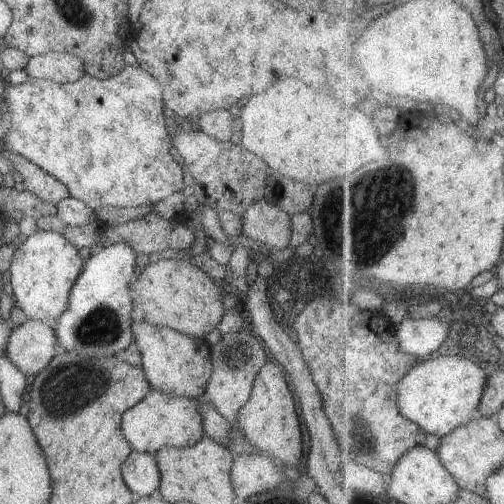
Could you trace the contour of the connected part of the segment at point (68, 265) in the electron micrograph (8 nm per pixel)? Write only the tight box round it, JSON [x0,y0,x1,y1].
[8,231,83,324]

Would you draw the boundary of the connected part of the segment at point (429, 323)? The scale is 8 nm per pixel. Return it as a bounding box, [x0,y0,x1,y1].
[396,315,451,360]

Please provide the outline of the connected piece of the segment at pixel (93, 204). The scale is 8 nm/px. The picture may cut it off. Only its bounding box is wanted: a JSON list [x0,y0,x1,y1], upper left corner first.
[2,65,184,211]

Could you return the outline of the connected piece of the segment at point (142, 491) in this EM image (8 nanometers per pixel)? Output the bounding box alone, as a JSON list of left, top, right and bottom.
[121,452,160,497]

